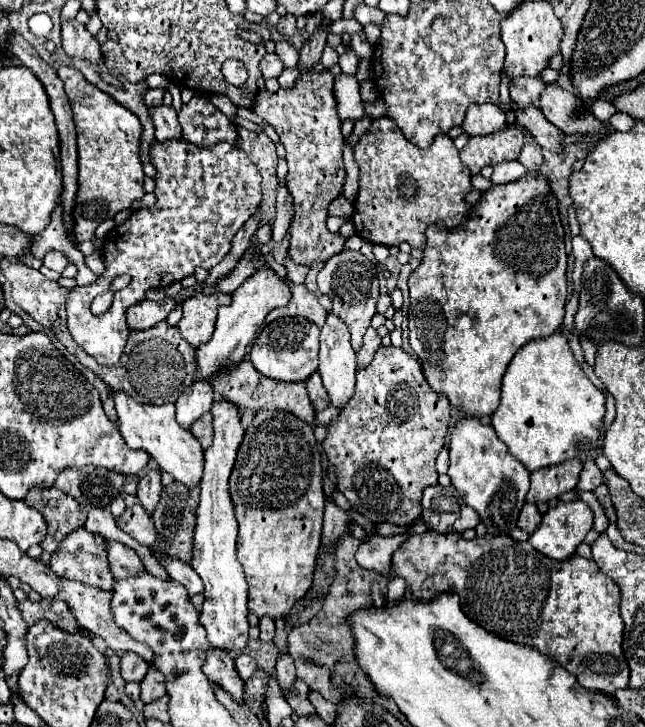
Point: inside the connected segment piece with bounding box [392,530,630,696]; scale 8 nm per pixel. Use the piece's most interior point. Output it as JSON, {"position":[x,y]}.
{"position":[570,611]}

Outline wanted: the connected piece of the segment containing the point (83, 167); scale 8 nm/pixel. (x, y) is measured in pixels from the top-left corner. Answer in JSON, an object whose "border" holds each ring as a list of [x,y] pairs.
{"border":[[[60,66],[56,74],[64,82],[76,126],[78,192],[72,210],[72,234],[78,242],[84,242],[94,238],[94,230],[100,222],[114,218],[122,210],[128,210],[134,200],[144,196],[144,172],[138,156],[138,136],[142,126],[130,110],[118,106],[116,100],[110,100],[108,94],[86,82],[86,78],[76,68]]]}

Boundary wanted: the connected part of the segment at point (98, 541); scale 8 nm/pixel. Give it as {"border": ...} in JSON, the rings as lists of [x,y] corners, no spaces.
{"border":[[[78,528],[74,532],[70,532],[58,546],[58,550],[52,554],[50,558],[50,570],[56,572],[62,578],[68,580],[78,580],[82,584],[88,586],[98,586],[98,588],[106,588],[110,590],[114,586],[114,578],[108,566],[108,554],[105,550],[106,539],[98,534],[88,532],[86,528]]]}

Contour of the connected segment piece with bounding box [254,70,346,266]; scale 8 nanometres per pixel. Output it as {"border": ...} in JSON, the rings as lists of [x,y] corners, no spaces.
{"border":[[[322,70],[322,72],[304,72],[294,88],[280,88],[278,92],[266,92],[262,90],[258,94],[258,100],[254,104],[254,112],[266,122],[270,124],[276,134],[280,136],[280,142],[286,148],[286,160],[288,160],[288,176],[286,176],[286,188],[290,190],[292,198],[294,198],[294,218],[290,224],[290,258],[296,264],[322,264],[326,262],[330,256],[342,252],[344,248],[344,238],[340,234],[330,234],[326,228],[326,216],[328,216],[328,206],[332,200],[336,200],[342,194],[342,186],[344,186],[344,162],[342,162],[342,150],[344,150],[344,136],[340,132],[342,120],[338,116],[336,110],[336,98],[334,98],[334,76],[330,74],[330,70]]]}

